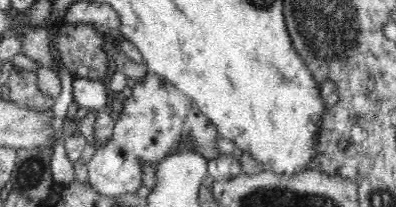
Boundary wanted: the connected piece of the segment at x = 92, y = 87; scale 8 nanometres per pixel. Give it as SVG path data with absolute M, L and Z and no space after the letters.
M74 78L72 82L73 100L79 106L98 111L108 110L111 91L104 81L90 78Z

